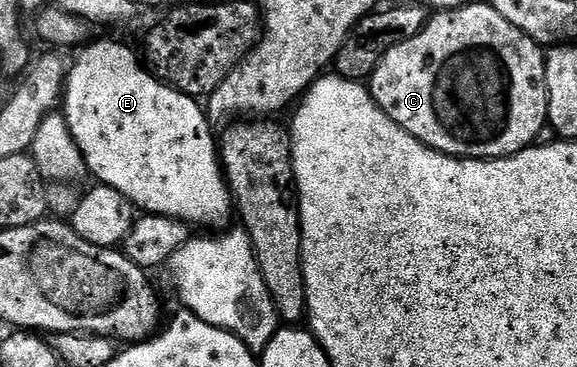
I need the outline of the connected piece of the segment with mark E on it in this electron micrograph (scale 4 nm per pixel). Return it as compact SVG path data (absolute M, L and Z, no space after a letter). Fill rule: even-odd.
M94 39L84 45L76 53L78 56L74 58L73 64L71 60L68 65L63 85L63 115L71 134L75 138L75 142L79 146L79 150L83 154L86 169L91 173L91 176L93 172L95 178L93 180L107 187L113 187L119 194L125 196L129 203L155 216L176 216L178 220L184 220L190 226L223 223L228 218L229 212L231 216L235 205L232 196L229 194L229 186L219 159L219 144L215 139L214 129L209 123L206 109L202 105L200 108L197 105L200 103L194 97L187 95L185 92L178 92L173 85L167 84L163 80L158 80L152 71L139 59L138 53L136 56L127 45L120 44L117 40L96 40Z

